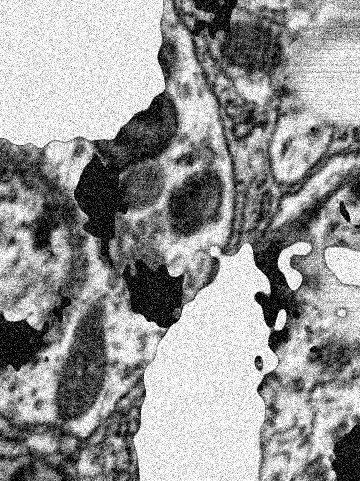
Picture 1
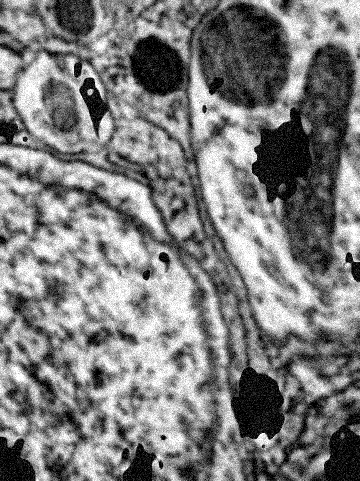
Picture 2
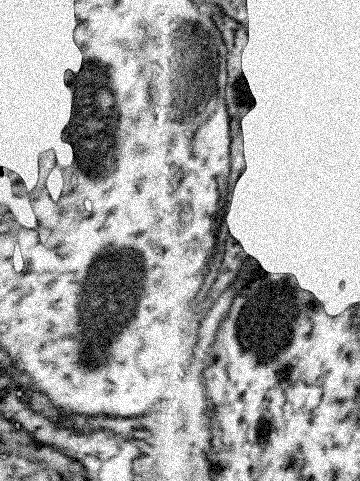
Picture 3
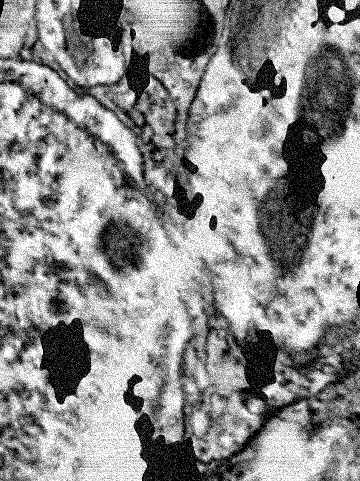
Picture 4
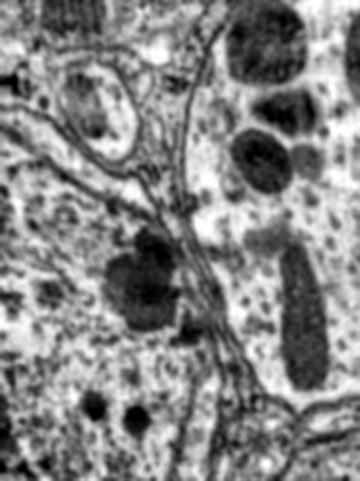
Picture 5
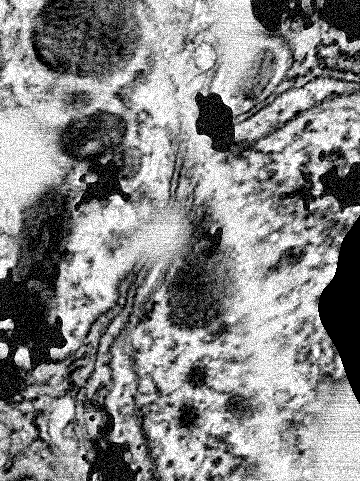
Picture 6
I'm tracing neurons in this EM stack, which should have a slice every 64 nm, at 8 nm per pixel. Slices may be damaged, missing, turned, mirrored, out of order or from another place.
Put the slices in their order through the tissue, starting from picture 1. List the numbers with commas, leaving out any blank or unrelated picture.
1, 5, 6, 3, 4, 2

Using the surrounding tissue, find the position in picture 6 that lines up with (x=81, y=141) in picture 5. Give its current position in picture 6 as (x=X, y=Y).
(x=256, y=108)

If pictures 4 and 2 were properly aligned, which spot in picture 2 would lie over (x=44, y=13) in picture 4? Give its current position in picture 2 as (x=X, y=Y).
(x=30, y=99)

